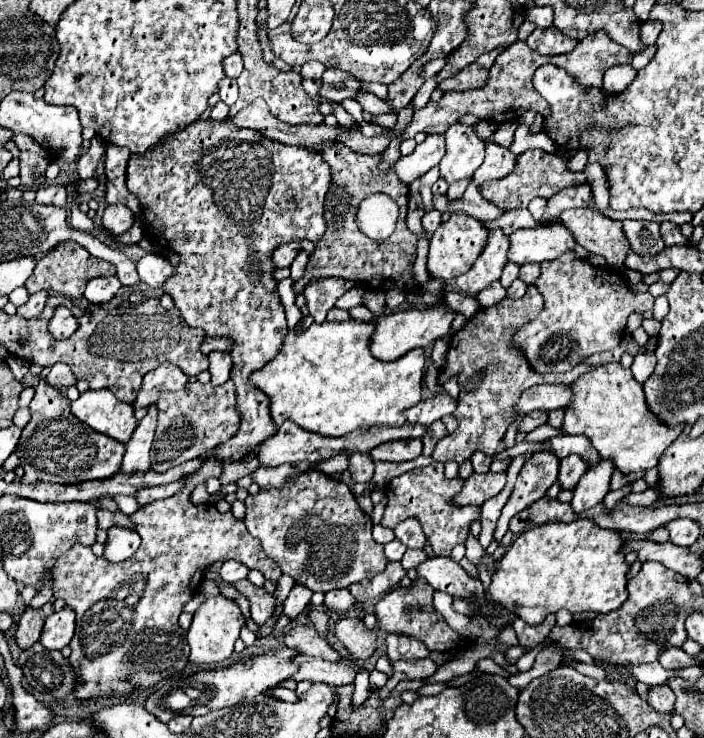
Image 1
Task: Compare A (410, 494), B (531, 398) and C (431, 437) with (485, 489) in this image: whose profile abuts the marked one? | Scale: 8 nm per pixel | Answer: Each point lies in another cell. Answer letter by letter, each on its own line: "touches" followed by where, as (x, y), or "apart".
A: touches (464, 505)
B: apart
C: apart

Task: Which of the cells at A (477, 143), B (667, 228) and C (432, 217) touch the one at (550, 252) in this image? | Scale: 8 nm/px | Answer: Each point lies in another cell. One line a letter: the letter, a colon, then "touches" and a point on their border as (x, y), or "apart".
A: apart
B: apart
C: apart

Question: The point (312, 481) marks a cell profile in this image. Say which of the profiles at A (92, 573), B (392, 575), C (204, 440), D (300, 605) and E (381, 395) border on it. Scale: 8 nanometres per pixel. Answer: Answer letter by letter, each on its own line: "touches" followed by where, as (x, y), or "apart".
A: touches (261, 546)
B: touches (369, 577)
C: apart
D: touches (305, 586)
E: apart

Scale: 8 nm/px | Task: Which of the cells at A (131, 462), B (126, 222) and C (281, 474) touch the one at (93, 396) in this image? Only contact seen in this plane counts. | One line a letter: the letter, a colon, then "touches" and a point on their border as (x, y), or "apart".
A: touches (132, 433)
B: apart
C: apart

